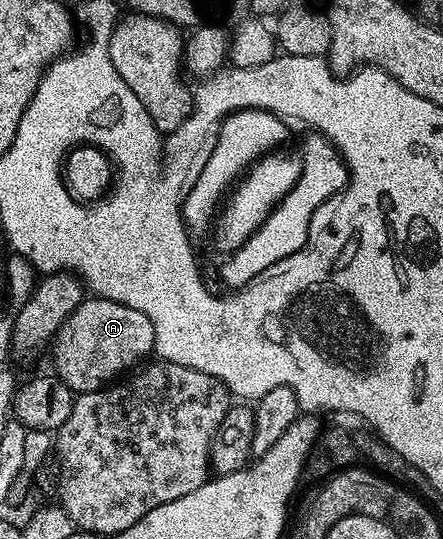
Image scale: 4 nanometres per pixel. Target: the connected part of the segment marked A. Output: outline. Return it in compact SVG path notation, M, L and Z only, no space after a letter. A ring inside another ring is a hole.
M84 298L68 314L66 321L55 332L52 341L53 347L53 375L57 376L59 380L63 380L69 386L70 391L75 394L95 392L97 388L104 388L115 378L129 373L135 365L149 357L146 355L154 352L154 331L152 322L148 322L148 318L144 314L140 314L140 310L132 310L132 306L124 306L120 302L101 298Z

